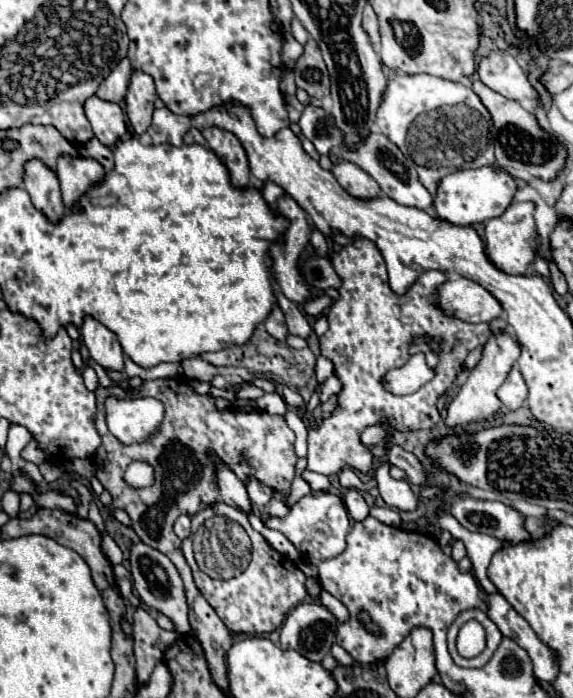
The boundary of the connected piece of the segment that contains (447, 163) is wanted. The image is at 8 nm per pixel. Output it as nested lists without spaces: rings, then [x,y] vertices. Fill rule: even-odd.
[[[426,73],[396,75],[388,79],[380,109],[376,109],[376,125],[406,157],[414,159],[420,183],[432,195],[438,181],[448,173],[494,165],[490,115],[466,85]]]

